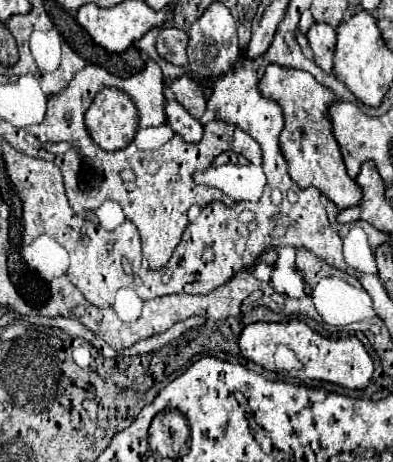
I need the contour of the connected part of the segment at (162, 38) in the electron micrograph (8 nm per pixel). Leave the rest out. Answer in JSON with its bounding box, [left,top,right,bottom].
[156,29,188,67]

